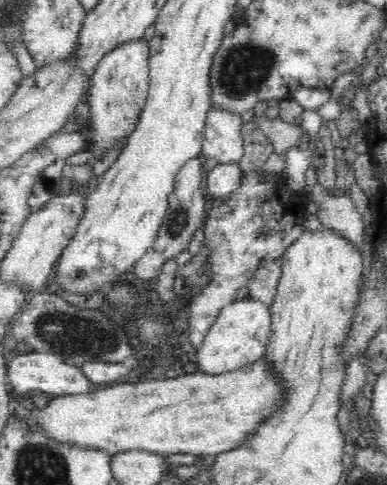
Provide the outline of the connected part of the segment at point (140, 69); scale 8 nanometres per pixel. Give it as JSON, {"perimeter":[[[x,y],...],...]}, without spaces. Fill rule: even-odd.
{"perimeter":[[[144,38],[131,39],[105,53],[92,73],[91,108],[92,124],[96,128],[93,154],[104,155],[108,151],[117,152],[134,131],[139,113],[147,100],[149,91],[150,44]]]}

